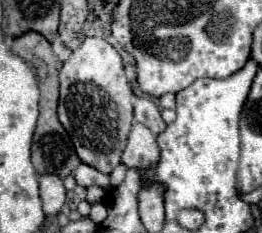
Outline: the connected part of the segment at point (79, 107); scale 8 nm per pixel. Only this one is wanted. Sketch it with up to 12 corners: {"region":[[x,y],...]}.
{"region":[[85,38],[59,72],[59,122],[111,174],[133,126],[119,52]]}

